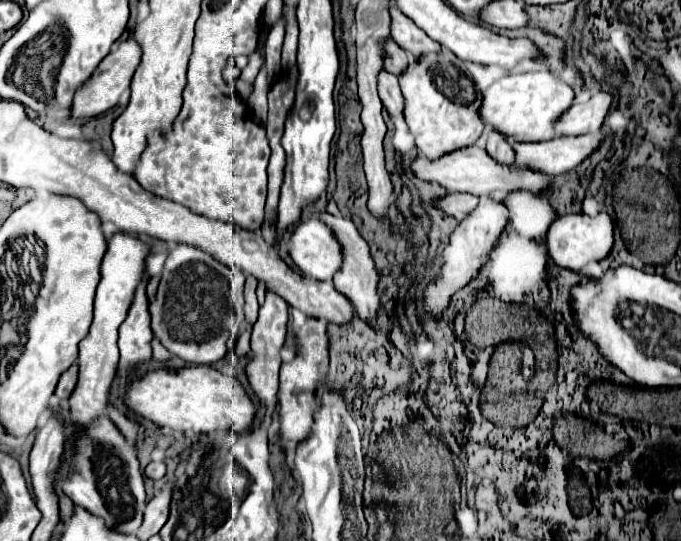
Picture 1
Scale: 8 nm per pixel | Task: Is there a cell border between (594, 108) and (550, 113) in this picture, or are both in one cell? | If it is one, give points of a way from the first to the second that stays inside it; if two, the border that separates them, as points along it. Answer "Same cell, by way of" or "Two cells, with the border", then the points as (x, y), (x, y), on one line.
Two cells, with the border (562, 136), (560, 133), (556, 132), (555, 125), (556, 122), (560, 120), (561, 115), (564, 115), (565, 111), (568, 111), (569, 107), (572, 106)

